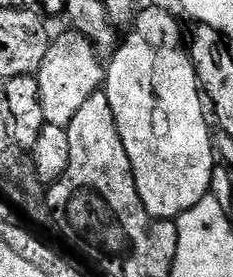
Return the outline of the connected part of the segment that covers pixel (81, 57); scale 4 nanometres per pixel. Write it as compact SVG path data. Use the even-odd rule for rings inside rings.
M72 28L66 31L66 34L61 34L58 38L56 35L50 41L47 56L43 56L43 64L35 75L39 84L39 98L43 100L43 116L51 126L68 127L75 112L79 112L79 107L105 84L106 63L91 40Z

